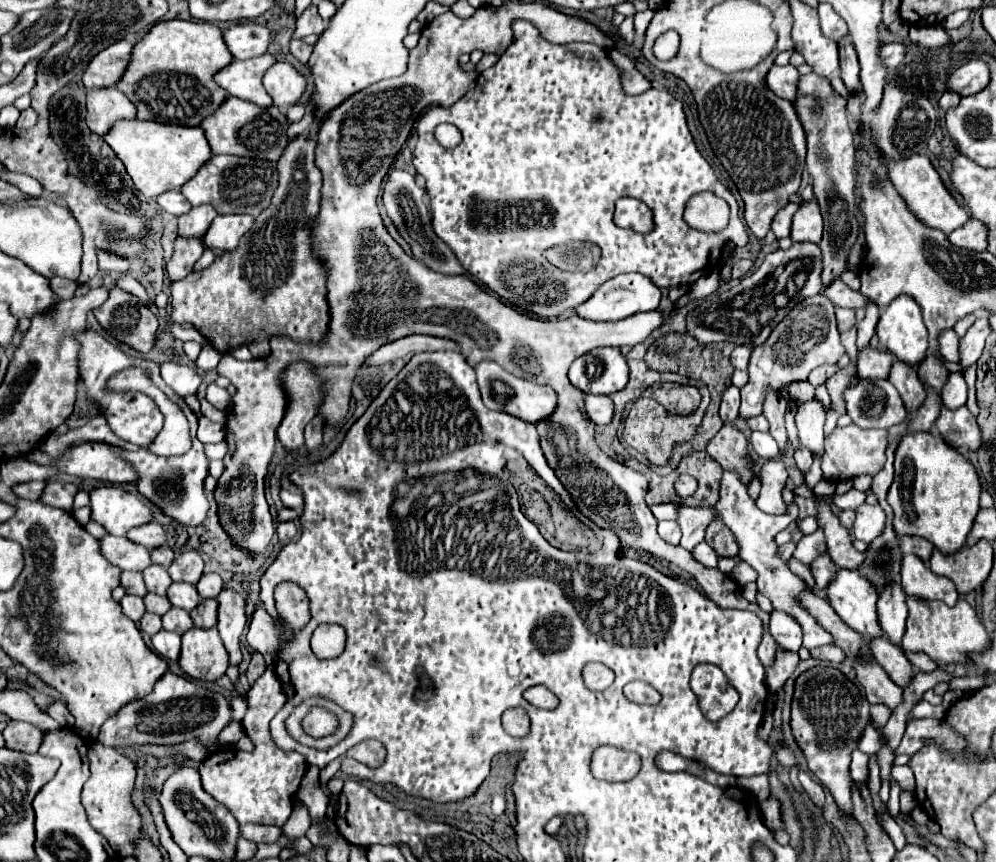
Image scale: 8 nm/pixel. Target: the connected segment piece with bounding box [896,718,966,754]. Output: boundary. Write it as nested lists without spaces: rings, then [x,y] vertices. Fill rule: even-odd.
[[[922,718],[922,720],[910,720],[908,722],[906,732],[902,736],[902,742],[896,748],[896,754],[914,754],[914,752],[918,752],[926,738],[938,740],[944,748],[948,748],[950,752],[956,752],[956,754],[962,752],[964,746],[966,746],[964,738],[960,738],[946,722]]]

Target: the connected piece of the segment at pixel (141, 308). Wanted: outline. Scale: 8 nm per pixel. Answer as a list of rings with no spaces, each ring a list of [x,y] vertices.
[[[112,288],[110,298],[94,308],[102,328],[118,342],[130,344],[138,352],[150,352],[156,344],[158,318],[134,294]]]

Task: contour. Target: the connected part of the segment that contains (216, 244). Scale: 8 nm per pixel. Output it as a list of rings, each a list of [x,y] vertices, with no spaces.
[[[216,216],[202,240],[212,250],[234,250],[252,222],[252,216]]]

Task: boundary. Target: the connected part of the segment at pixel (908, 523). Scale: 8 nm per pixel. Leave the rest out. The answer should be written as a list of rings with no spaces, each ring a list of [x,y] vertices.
[[[930,432],[902,436],[894,468],[896,476],[888,490],[888,504],[894,510],[896,534],[922,536],[944,554],[960,550],[980,508],[980,478],[976,468],[958,450],[950,448],[942,436]]]

